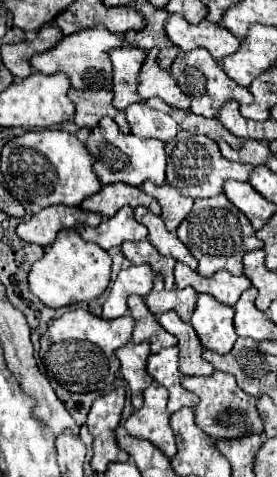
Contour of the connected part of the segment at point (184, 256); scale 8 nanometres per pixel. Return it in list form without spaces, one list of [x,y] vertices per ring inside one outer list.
[[[138,206],[138,208],[134,210],[134,216],[136,216],[136,220],[138,220],[140,224],[144,224],[144,226],[148,228],[148,240],[150,240],[150,244],[152,244],[162,256],[172,256],[172,258],[176,258],[178,262],[188,264],[192,270],[198,268],[196,258],[188,252],[188,248],[178,240],[176,234],[172,234],[172,232],[166,230],[164,220],[162,220],[160,216],[152,214],[152,212],[150,212],[148,208],[144,208],[144,206]]]

